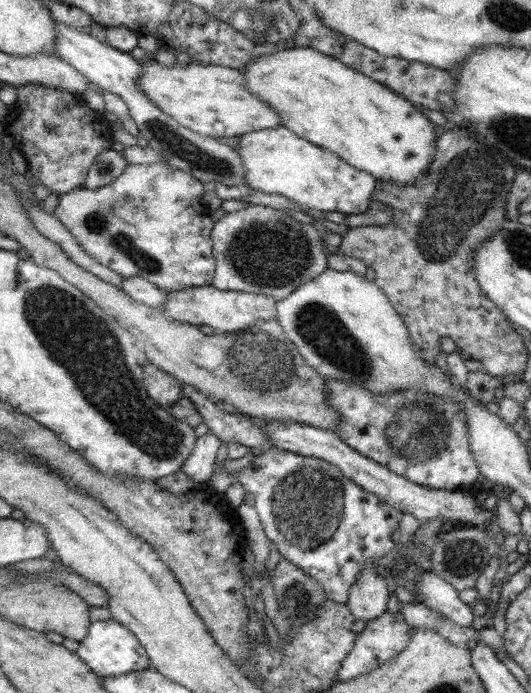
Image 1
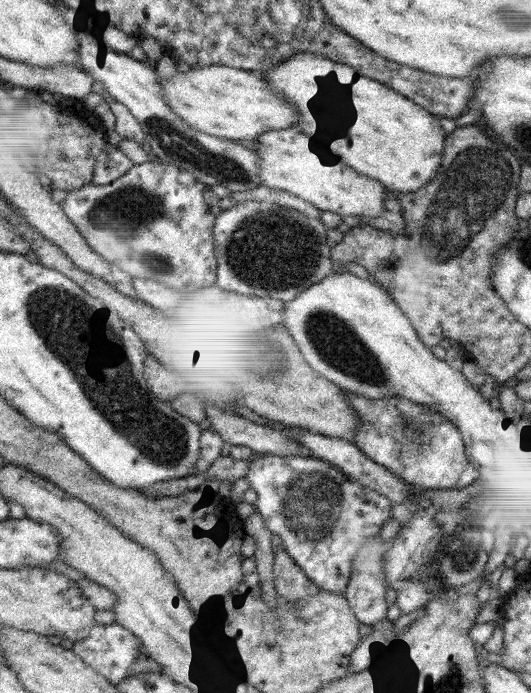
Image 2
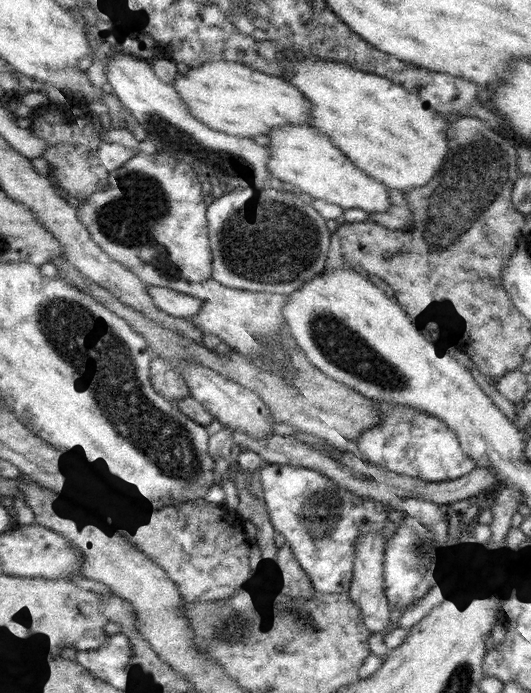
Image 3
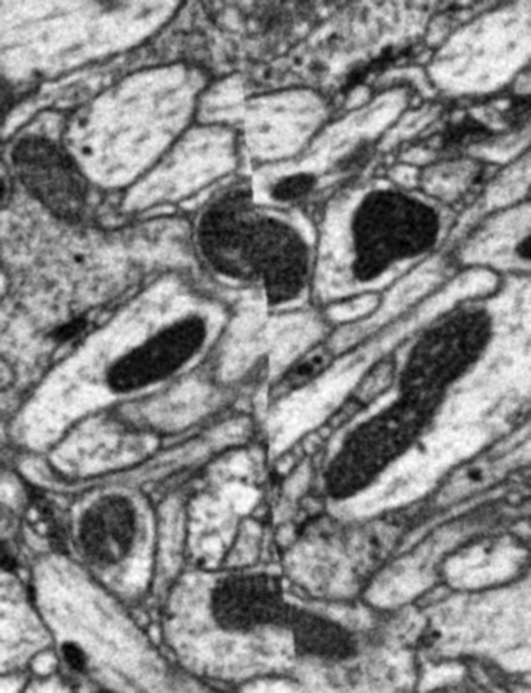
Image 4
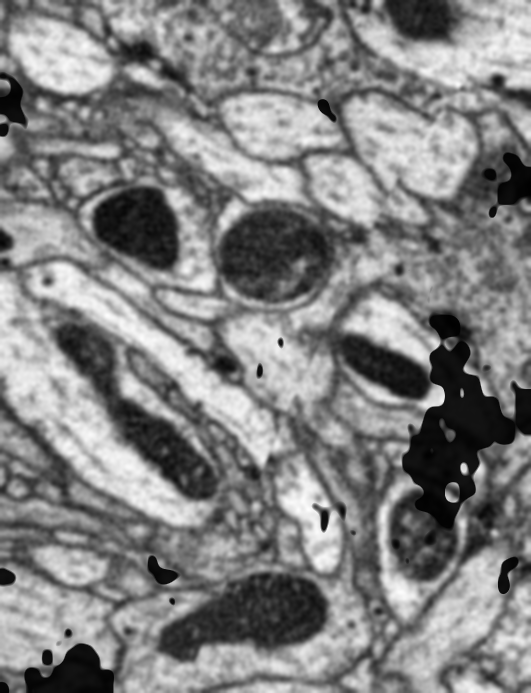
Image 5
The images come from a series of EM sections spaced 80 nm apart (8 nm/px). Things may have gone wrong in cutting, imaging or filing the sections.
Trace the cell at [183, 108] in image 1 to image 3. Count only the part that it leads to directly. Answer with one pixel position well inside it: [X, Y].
[227, 96]

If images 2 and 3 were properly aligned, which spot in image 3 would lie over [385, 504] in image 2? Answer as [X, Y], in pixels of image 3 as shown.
[391, 512]

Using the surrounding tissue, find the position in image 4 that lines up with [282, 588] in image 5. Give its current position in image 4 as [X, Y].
[250, 583]

